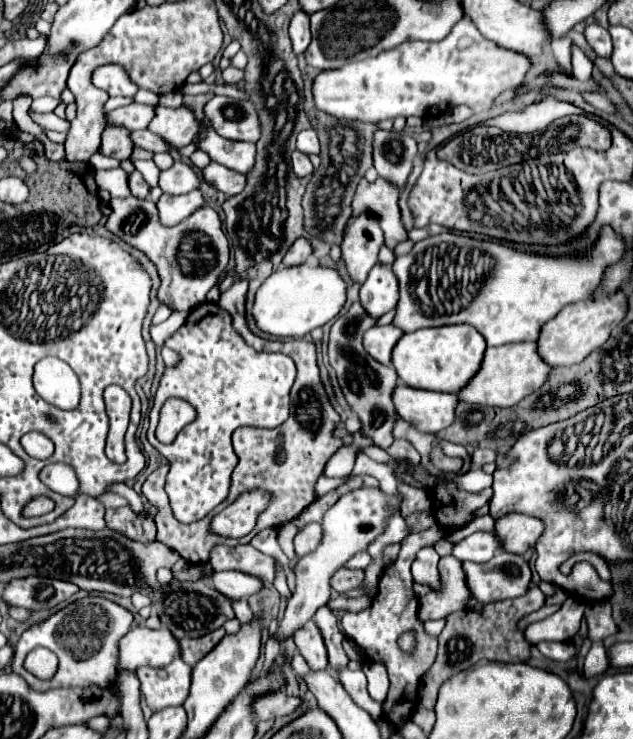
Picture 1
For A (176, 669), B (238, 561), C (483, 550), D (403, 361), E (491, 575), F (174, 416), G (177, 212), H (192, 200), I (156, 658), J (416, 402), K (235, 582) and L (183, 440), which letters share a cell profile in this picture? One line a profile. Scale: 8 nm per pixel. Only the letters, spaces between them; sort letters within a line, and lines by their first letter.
A
B
C
D
E
F
G H
I
J
K
L

